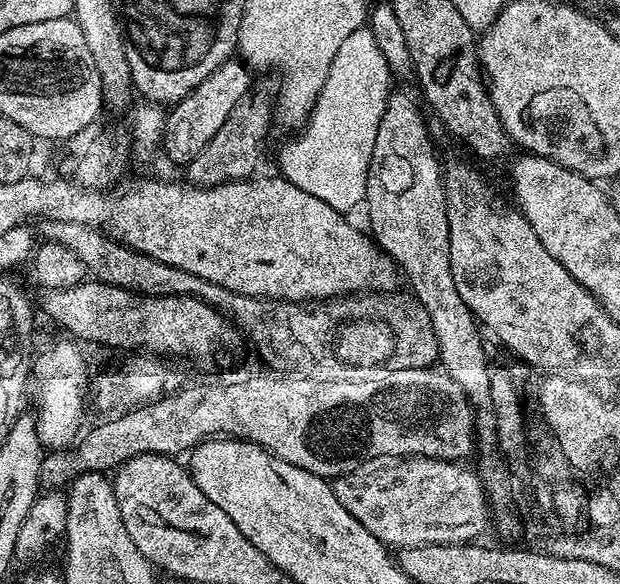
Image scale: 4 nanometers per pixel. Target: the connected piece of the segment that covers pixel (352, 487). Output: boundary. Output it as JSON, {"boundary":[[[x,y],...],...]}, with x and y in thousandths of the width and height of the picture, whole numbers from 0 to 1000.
{"boundary":[[[615,781],[605,788],[585,791],[574,805],[568,805],[553,815],[537,817],[535,827],[542,853],[548,853],[548,866],[555,866],[555,873],[561,873],[561,880],[568,880],[568,887],[574,887],[574,894],[581,894],[581,901],[587,901],[587,908],[594,908],[610,926],[627,935],[635,942],[650,938],[663,938],[665,935],[684,935],[685,932],[756,932],[769,926],[771,918],[784,904],[794,890],[794,877],[790,884],[792,865],[787,861],[787,851],[782,837],[777,834],[776,818],[769,807],[752,803],[753,796],[745,791],[729,788],[698,788],[689,781],[645,781],[631,784],[627,781]]]}

